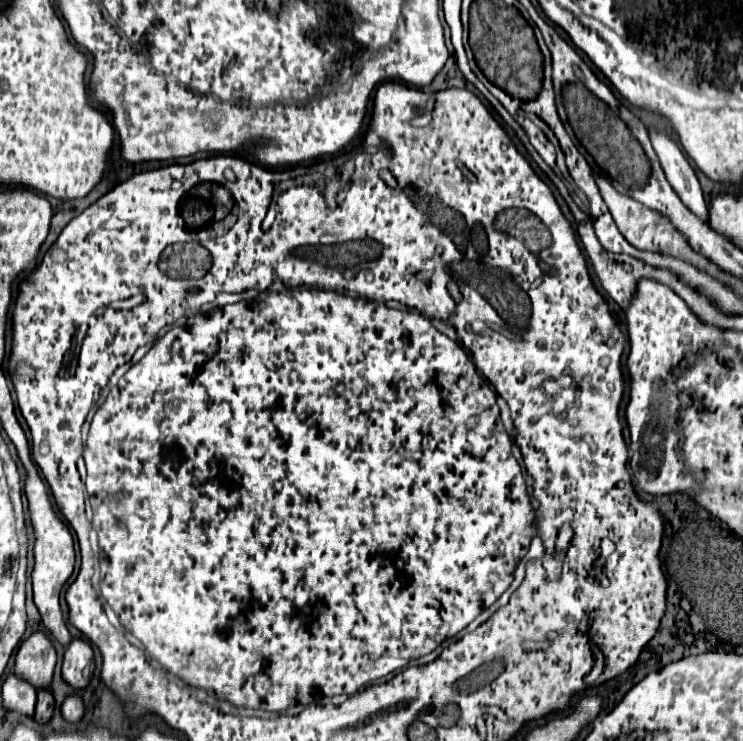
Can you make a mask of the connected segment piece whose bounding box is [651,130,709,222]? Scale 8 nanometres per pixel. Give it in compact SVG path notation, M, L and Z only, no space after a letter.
M653 130L651 142L657 152L657 158L661 162L661 168L665 172L667 182L677 192L681 202L703 222L709 222L709 210L703 200L703 192L699 186L699 180L695 176L695 170L689 166L687 158L683 156L681 148L663 132Z

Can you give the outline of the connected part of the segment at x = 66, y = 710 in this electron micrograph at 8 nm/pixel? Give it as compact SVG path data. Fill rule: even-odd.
M69 696L63 706L61 706L61 712L63 712L63 718L71 724L77 724L81 718L83 718L83 702L81 698L77 696Z

